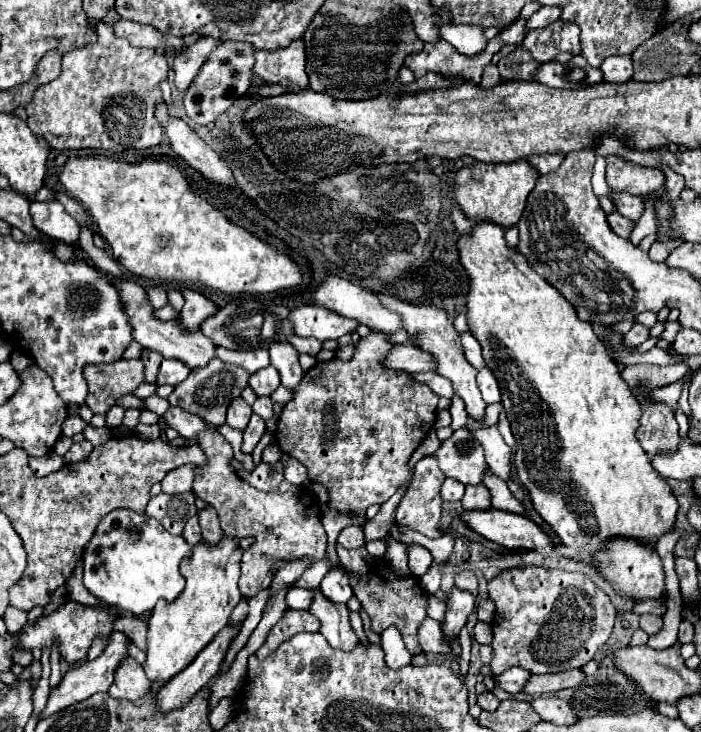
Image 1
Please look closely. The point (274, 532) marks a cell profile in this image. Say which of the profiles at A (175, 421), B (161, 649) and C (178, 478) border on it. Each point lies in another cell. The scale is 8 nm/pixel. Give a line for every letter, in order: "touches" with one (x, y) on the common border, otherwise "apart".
A: touches (201, 432)
B: touches (239, 574)
C: touches (194, 479)

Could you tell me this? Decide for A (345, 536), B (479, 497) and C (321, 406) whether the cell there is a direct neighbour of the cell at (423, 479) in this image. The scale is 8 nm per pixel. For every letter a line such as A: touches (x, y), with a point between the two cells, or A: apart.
A: apart
B: apart
C: touches (412, 478)

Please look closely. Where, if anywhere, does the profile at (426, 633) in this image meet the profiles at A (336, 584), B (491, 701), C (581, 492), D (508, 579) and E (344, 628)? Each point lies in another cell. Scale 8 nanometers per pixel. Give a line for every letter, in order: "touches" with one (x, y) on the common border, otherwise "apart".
A: apart
B: apart
C: apart
D: apart
E: apart

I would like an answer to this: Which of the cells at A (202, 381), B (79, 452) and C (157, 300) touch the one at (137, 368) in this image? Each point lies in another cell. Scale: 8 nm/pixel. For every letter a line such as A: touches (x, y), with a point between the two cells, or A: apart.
A: apart
B: apart
C: apart

